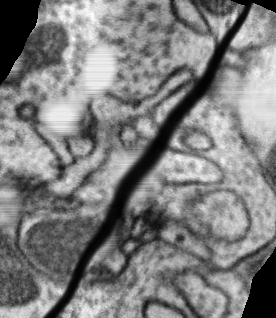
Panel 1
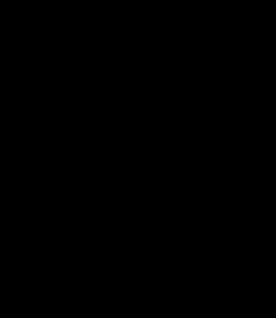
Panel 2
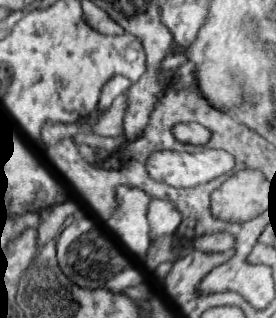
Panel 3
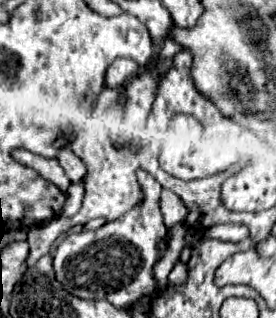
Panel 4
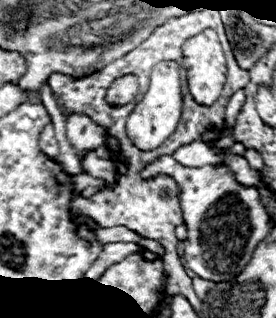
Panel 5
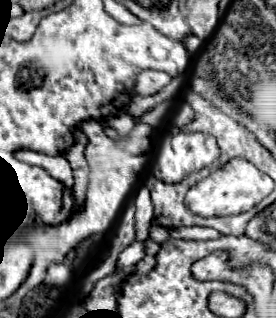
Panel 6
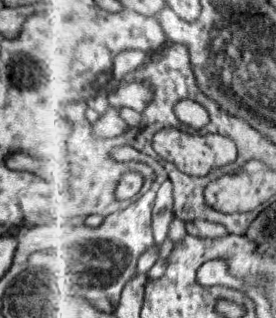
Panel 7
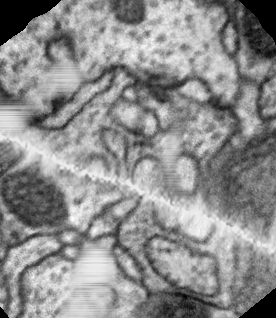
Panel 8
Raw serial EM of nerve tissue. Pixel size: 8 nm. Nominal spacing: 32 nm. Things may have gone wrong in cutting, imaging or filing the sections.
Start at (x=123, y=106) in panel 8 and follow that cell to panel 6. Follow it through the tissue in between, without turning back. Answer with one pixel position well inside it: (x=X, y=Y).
(x=137, y=144)

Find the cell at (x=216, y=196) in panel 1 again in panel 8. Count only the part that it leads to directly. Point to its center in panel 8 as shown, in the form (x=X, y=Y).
(x=172, y=261)

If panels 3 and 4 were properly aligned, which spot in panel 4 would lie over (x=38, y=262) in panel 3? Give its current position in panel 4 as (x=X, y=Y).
(x=31, y=277)

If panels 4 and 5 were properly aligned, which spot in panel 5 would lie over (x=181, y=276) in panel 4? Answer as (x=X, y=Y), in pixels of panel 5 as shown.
(x=256, y=155)

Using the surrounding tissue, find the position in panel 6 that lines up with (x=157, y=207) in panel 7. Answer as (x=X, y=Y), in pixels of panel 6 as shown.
(x=136, y=211)

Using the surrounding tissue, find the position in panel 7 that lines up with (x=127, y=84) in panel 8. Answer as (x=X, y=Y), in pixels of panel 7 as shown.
(x=82, y=110)

